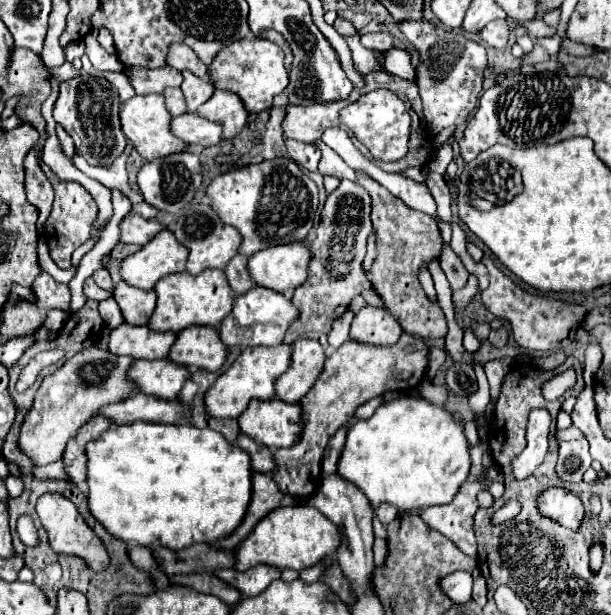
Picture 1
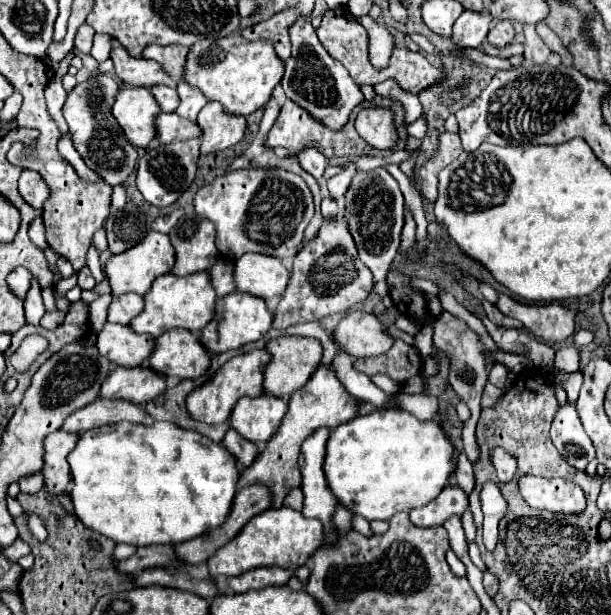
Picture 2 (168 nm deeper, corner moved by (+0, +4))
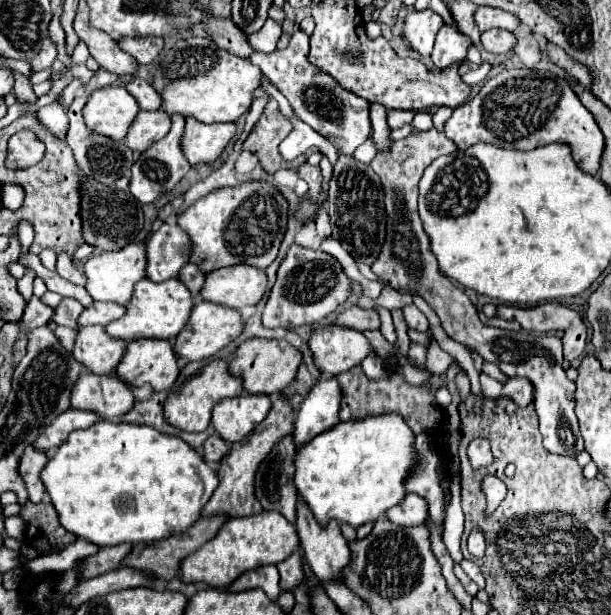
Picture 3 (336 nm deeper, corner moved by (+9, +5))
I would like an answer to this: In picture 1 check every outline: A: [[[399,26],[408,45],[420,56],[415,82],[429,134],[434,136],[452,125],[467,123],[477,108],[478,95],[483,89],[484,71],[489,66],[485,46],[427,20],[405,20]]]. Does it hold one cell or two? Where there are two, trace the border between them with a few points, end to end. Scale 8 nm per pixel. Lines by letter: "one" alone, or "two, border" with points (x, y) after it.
A: one

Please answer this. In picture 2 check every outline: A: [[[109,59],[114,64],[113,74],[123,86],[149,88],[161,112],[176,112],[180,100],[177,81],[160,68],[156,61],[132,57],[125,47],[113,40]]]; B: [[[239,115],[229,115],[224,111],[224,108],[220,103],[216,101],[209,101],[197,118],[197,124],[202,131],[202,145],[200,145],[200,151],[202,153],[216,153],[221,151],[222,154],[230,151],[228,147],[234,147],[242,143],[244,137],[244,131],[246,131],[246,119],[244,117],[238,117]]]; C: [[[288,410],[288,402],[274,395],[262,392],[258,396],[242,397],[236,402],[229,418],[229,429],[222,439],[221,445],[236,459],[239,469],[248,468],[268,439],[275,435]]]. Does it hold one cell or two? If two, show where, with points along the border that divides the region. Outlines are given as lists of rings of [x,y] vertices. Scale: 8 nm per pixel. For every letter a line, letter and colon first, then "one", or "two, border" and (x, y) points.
A: two, border (148, 87), (162, 83), (176, 88)
B: one
C: two, border (229, 427), (244, 438), (259, 447)

